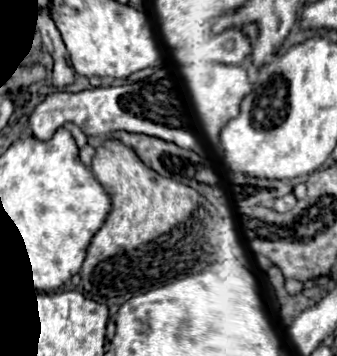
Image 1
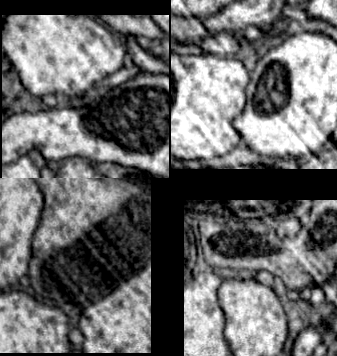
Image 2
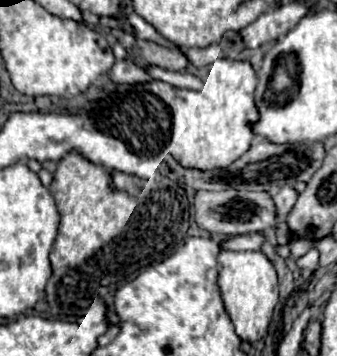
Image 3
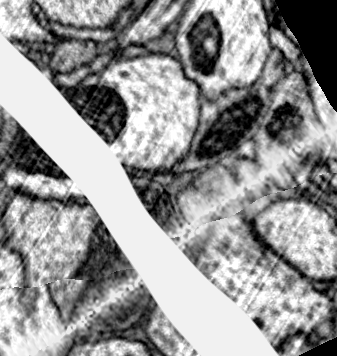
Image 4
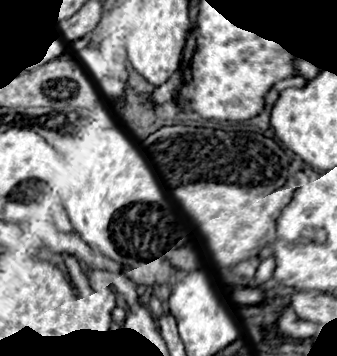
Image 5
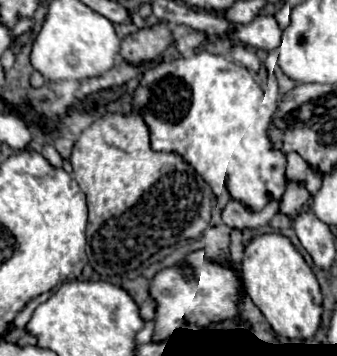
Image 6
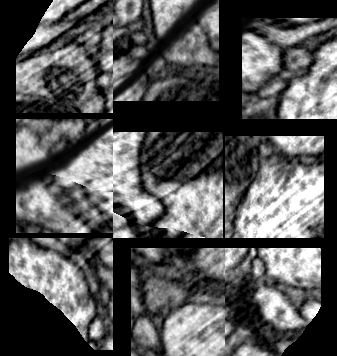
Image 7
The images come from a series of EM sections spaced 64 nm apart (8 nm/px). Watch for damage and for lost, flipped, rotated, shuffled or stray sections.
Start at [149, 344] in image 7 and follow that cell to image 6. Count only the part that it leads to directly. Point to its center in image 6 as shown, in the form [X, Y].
[114, 11]

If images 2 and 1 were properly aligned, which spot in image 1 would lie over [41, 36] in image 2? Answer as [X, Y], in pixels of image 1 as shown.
[93, 25]

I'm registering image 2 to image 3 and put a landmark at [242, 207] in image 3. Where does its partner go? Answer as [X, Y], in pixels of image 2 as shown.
[247, 241]

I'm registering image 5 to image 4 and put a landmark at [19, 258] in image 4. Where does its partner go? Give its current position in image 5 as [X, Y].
[276, 222]

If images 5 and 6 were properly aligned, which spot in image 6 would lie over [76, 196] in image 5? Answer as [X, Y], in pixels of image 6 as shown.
[235, 75]

